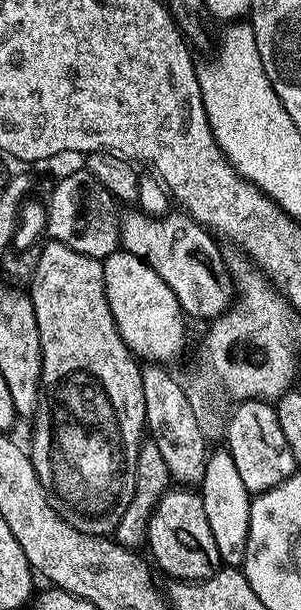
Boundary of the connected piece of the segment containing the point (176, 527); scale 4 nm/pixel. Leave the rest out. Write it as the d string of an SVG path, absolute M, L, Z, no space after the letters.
M169 489L155 506L149 521L146 546L151 547L150 558L154 566L171 575L175 581L208 579L217 573L221 560L217 553L217 541L213 541L213 529L209 529L209 517L205 517L203 497L195 489Z

